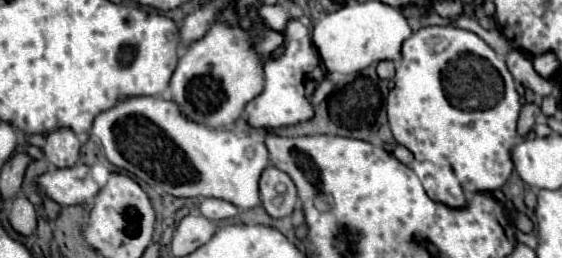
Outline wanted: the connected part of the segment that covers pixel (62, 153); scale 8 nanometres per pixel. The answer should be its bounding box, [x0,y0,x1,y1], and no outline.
[42,129,80,169]

